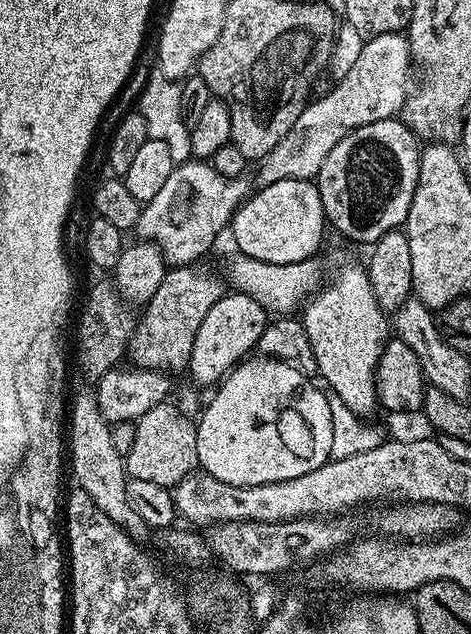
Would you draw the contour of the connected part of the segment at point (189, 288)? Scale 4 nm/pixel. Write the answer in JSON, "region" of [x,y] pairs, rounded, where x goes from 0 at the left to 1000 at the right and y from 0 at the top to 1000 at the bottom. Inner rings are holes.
{"region":[[[414,421],[357,423],[350,440],[342,440],[342,453],[333,453],[333,465],[316,472],[301,489],[304,502],[293,502],[280,517],[265,546],[265,563],[291,582],[325,582],[363,585],[369,576],[395,577],[399,560],[410,547],[410,535],[418,528],[418,516],[427,503],[476,467],[478,450],[456,437],[437,437],[420,431]],[[473,450],[476,456],[473,456]]]}

